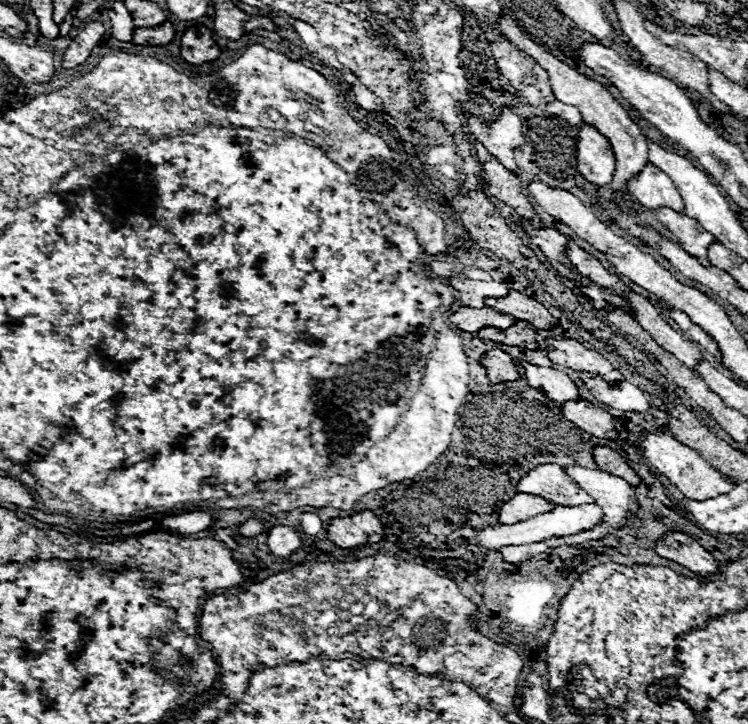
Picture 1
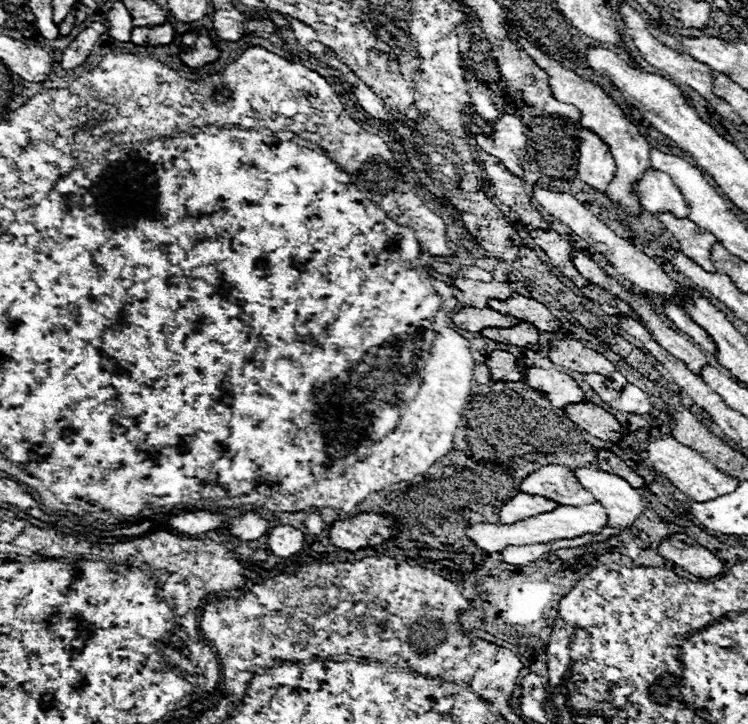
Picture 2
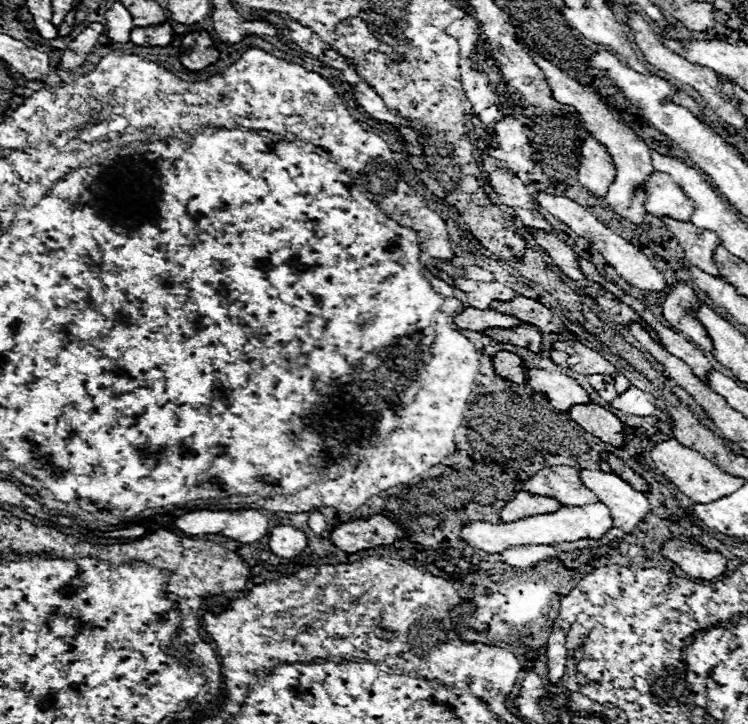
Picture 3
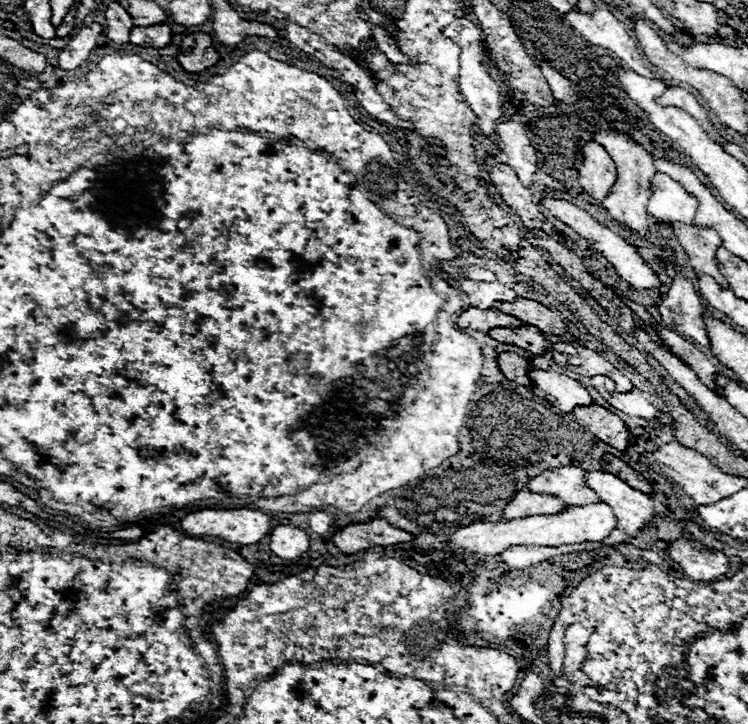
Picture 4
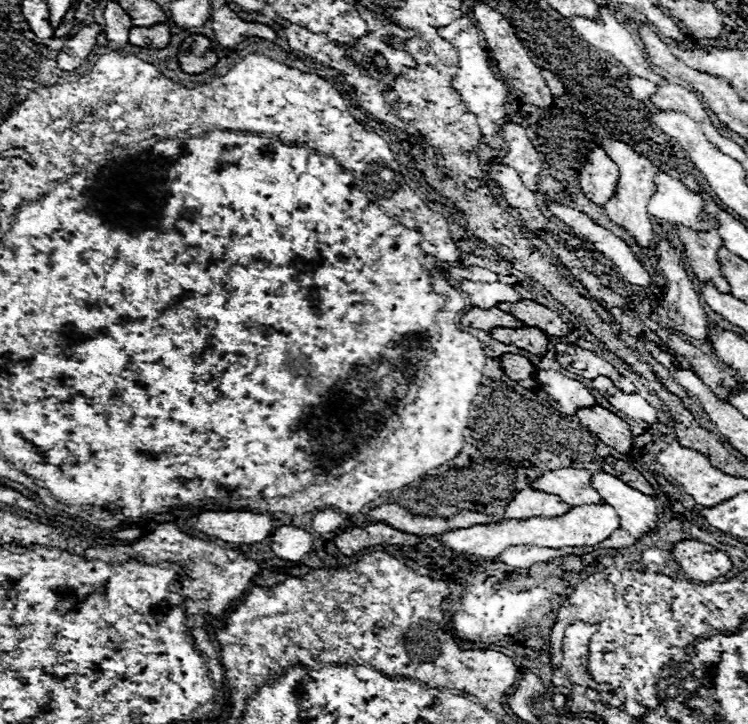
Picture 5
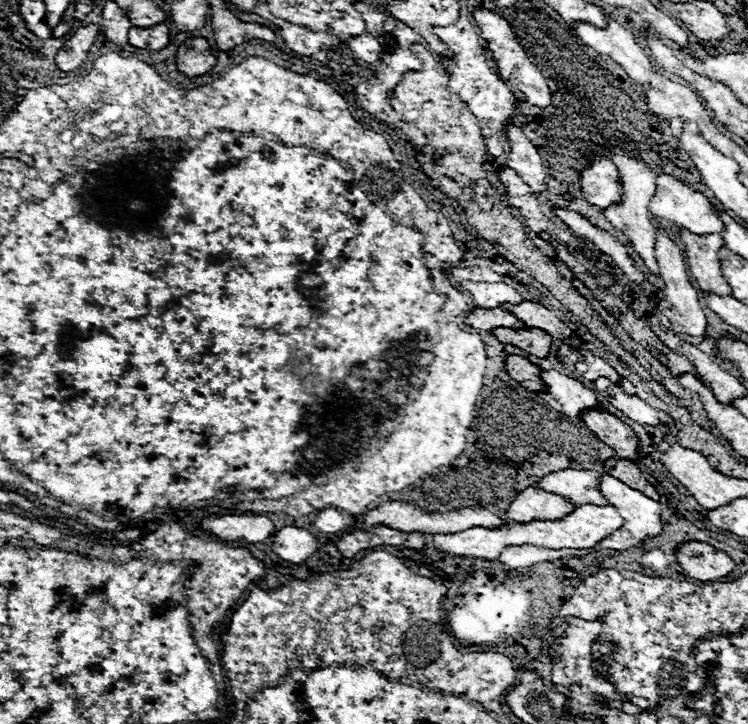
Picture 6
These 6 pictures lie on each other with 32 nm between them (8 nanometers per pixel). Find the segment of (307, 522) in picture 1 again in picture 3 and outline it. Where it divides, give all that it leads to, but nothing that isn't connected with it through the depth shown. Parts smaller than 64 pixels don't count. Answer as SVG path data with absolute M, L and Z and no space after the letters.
M316 511L308 516L308 528L314 532L314 534L320 534L328 529L328 522L326 517L320 512Z

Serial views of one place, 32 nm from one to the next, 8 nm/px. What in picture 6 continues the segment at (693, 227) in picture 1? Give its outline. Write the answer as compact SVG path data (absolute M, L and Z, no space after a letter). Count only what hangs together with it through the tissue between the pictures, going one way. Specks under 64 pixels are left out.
M680 228L680 238L684 244L686 264L692 276L696 278L698 286L702 290L714 290L716 294L722 296L732 296L730 286L722 276L720 260L718 260L718 250L720 246L724 246L722 238L718 234L698 236L686 228Z

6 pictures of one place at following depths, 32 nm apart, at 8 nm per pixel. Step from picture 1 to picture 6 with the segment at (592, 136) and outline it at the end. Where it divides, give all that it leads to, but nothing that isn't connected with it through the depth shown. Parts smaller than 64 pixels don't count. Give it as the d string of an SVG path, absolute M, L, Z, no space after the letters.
M596 154L592 164L582 170L580 184L584 198L602 210L612 202L620 202L620 172L604 154Z

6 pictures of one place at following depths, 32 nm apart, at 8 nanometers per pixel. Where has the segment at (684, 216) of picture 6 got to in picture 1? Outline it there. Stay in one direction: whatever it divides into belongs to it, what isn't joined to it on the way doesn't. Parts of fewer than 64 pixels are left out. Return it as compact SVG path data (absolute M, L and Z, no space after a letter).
M646 164L634 178L626 182L626 190L644 206L656 210L658 206L670 206L676 210L684 210L684 202L680 192L668 174L664 174L654 164Z

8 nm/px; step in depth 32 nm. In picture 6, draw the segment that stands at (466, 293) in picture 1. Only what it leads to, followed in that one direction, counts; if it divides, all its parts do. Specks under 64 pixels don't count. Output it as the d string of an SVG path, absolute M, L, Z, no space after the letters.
M464 280L460 284L462 284L462 290L466 290L472 296L474 306L480 306L480 308L492 308L492 306L500 306L504 302L518 304L522 300L522 296L512 286L508 286L504 282L486 284L486 282Z

